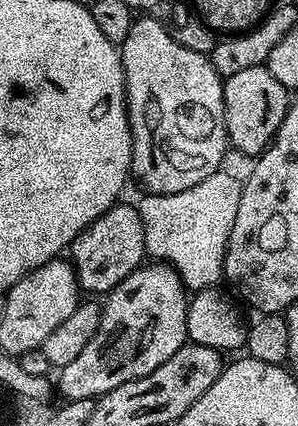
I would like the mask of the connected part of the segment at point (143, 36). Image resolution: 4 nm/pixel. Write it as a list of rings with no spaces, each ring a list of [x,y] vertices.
[[[139,16],[134,19],[129,28],[129,36],[121,44],[123,55],[123,79],[127,89],[127,119],[131,129],[131,174],[149,194],[168,194],[169,192],[185,192],[185,188],[193,188],[193,184],[201,184],[210,174],[215,173],[224,165],[223,157],[229,151],[225,116],[223,115],[223,79],[213,68],[210,57],[201,52],[193,52],[193,48],[185,48],[175,39],[170,29],[166,30],[161,23],[151,16]]]

